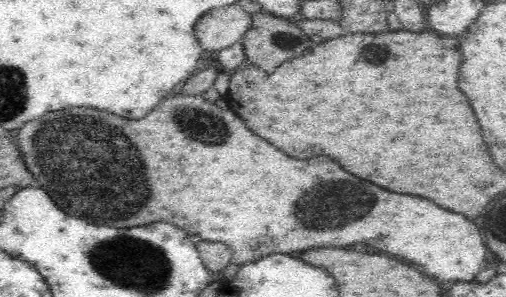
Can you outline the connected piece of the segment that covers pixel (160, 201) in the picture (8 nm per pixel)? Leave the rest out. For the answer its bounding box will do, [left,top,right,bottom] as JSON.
[16,95,488,281]

